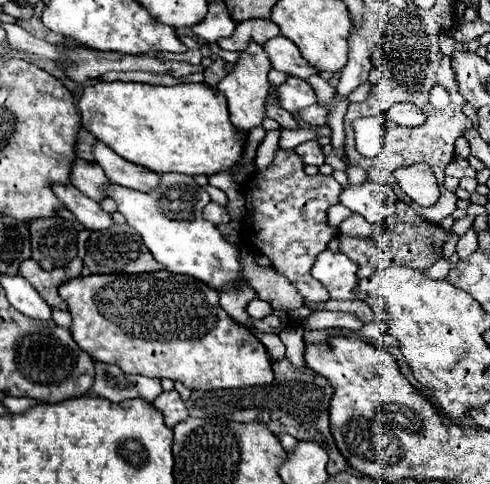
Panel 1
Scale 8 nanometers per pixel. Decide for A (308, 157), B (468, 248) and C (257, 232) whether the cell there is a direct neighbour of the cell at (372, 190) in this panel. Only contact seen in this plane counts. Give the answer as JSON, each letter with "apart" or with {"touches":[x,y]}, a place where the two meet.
{"A":"apart","B":"apart","C":{"touches":[340,194]}}

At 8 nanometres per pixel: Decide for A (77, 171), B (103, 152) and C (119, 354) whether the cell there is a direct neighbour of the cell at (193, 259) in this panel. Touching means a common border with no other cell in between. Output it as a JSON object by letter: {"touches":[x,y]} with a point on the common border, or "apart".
{"A":{"touches":[103,189]},"B":{"touches":[137,189]},"C":{"touches":[193,277]}}

